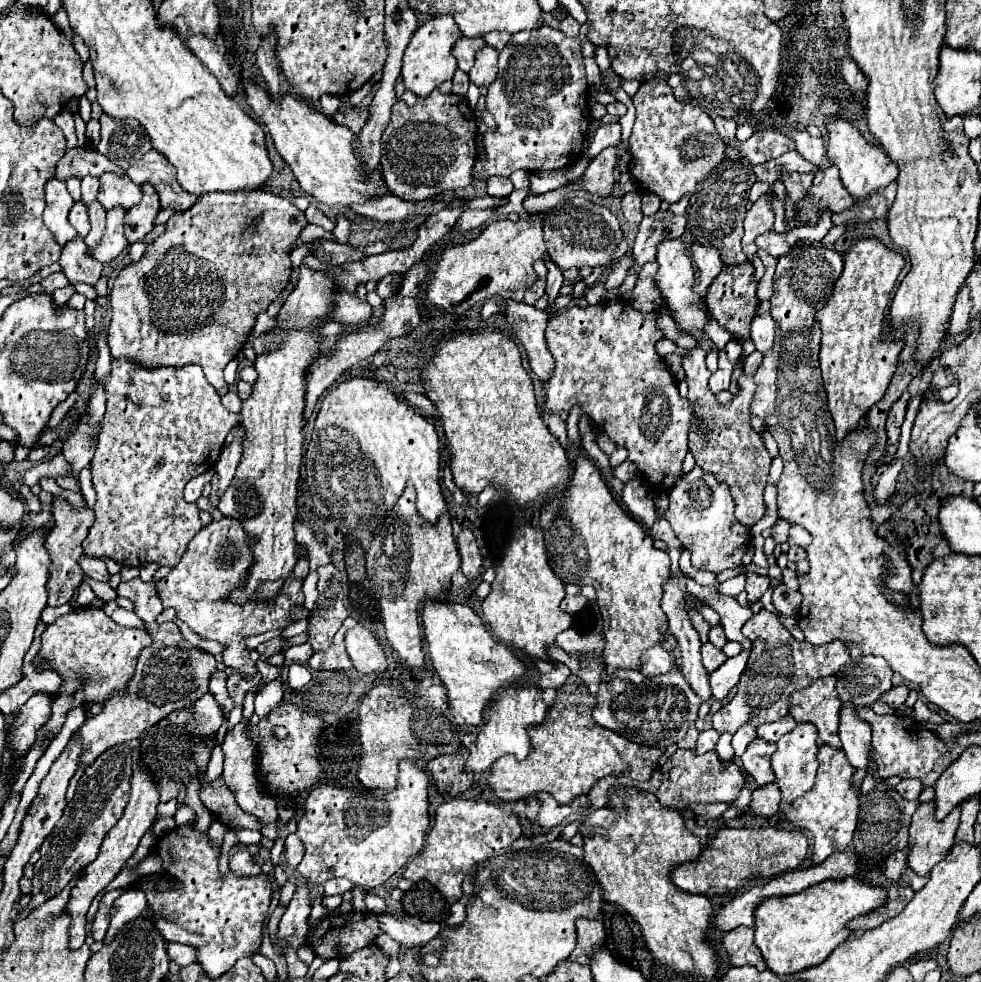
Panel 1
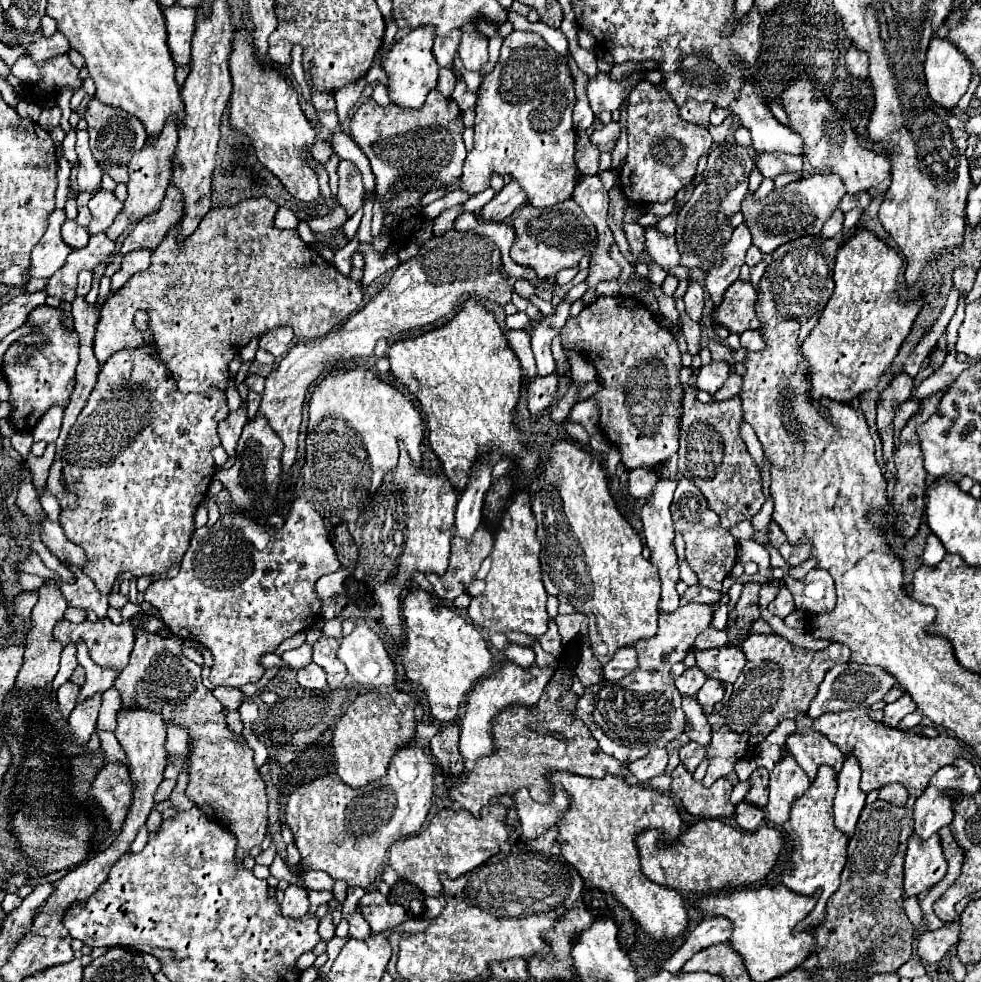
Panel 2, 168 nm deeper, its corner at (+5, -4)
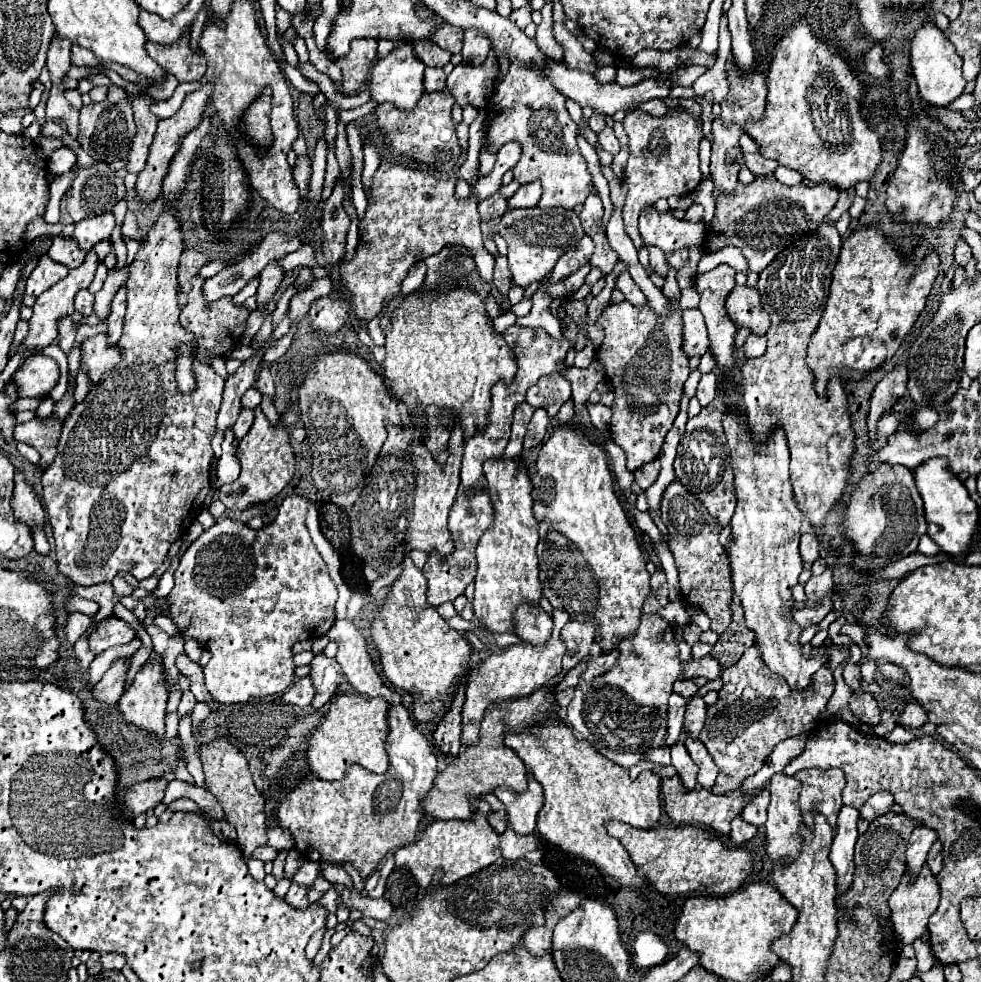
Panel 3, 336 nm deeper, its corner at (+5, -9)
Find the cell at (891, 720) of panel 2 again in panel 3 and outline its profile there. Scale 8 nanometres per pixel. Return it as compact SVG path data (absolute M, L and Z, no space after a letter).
M910 703L910 705L906 705L906 709L904 709L904 713L900 715L900 719L902 719L902 723L904 723L904 727L908 727L908 729L920 729L924 723L928 723L928 715L926 715L926 711L918 705L918 703Z

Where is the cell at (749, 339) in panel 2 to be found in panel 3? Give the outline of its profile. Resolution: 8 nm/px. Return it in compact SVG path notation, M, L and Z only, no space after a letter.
M750 335L748 341L744 343L744 353L746 357L762 357L766 353L766 337L760 337L760 335Z

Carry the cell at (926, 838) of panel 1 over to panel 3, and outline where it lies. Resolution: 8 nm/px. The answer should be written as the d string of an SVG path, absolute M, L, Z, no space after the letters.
M926 865L912 883L908 875L902 877L902 883L888 901L892 911L890 921L898 941L914 943L924 937L928 919L938 909L938 899L938 883Z

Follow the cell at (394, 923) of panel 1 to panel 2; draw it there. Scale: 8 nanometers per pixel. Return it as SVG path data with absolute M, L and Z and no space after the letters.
M400 904L366 906L362 910L362 916L370 924L374 934L384 934L384 936L388 936L392 932L392 928L396 928L408 920L406 910Z

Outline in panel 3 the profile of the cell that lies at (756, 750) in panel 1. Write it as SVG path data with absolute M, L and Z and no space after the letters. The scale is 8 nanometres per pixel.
M764 789L752 803L748 803L742 811L742 819L750 825L756 825L756 827L762 827L766 823L766 809L770 805L770 791Z

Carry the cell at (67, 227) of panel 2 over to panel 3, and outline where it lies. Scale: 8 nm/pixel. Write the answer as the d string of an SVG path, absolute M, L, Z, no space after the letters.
M54 237L52 247L48 249L46 255L52 261L56 261L56 263L66 265L68 269L74 269L74 267L80 267L82 265L82 261L86 257L86 251L80 251L80 247L76 247L76 243L72 243L72 237L70 239Z

